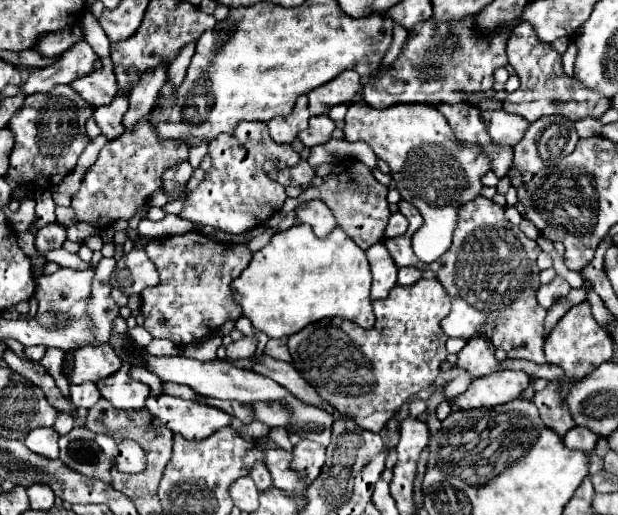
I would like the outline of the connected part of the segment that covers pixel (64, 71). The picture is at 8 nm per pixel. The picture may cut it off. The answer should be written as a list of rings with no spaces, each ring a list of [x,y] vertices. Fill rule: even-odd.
[[[78,41],[76,45],[70,47],[70,51],[64,51],[54,65],[30,73],[22,91],[24,95],[32,95],[40,91],[44,93],[44,91],[50,91],[54,85],[70,83],[78,77],[90,75],[98,59],[100,57],[86,41]]]

